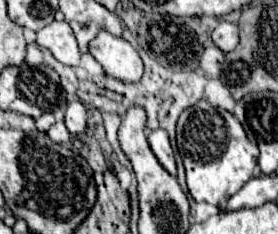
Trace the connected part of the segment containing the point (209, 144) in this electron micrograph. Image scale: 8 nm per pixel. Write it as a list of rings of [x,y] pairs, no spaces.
[[[208,101],[188,107],[176,125],[178,151],[186,167],[188,191],[196,201],[224,205],[248,179],[252,179],[258,163],[258,147],[248,141],[240,121],[224,111],[224,115]]]

